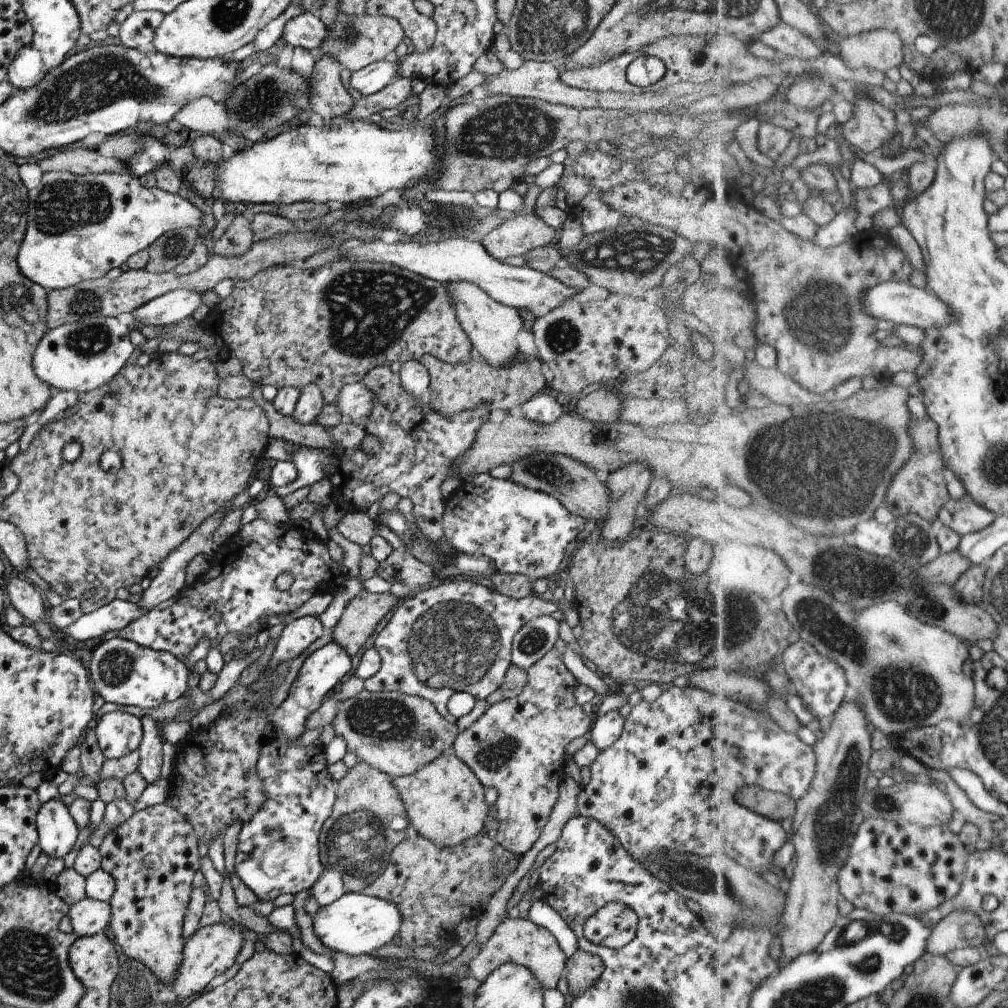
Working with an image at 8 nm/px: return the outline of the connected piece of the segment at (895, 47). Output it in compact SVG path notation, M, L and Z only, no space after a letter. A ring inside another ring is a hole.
M882 28L839 39L841 56L850 68L888 72L906 63L906 43L898 32Z

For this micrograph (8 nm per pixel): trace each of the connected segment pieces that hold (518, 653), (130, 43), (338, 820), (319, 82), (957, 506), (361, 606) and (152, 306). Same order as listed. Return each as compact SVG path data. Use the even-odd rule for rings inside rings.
M543 615L524 624L512 640L511 665L527 672L555 648L558 628L558 615Z
M158 11L133 12L120 26L121 45L127 48L139 49L148 46L154 38L154 30L162 24L165 15Z
M358 762L348 775L339 781L332 814L322 826L319 846L321 863L325 868L338 870L342 874L346 892L362 893L368 884L372 884L386 870L394 848L411 835L411 825L406 817L404 804L394 788L393 779L388 774L368 766L366 762Z
M322 56L315 62L314 73L310 76L310 107L329 125L348 114L355 100L342 84L342 67L336 58Z
M966 494L962 500L951 499L939 515L939 526L945 525L956 530L962 537L985 530L998 516L986 506L978 504L972 494Z
M363 589L344 608L342 618L332 630L332 641L354 658L379 622L399 601L390 593L371 594Z
M184 288L157 297L132 312L134 322L128 328L132 331L138 324L162 327L180 324L182 320L192 317L193 312L204 304L202 301L204 293Z

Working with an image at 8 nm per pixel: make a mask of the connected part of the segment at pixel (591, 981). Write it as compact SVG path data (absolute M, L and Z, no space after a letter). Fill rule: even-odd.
M578 948L570 958L567 958L565 966L566 982L571 998L592 988L602 972L604 964L600 956Z

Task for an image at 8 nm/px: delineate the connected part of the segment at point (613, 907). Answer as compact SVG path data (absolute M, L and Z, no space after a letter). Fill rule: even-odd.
M612 902L592 914L583 926L583 936L595 946L622 949L636 936L638 916L622 902Z

